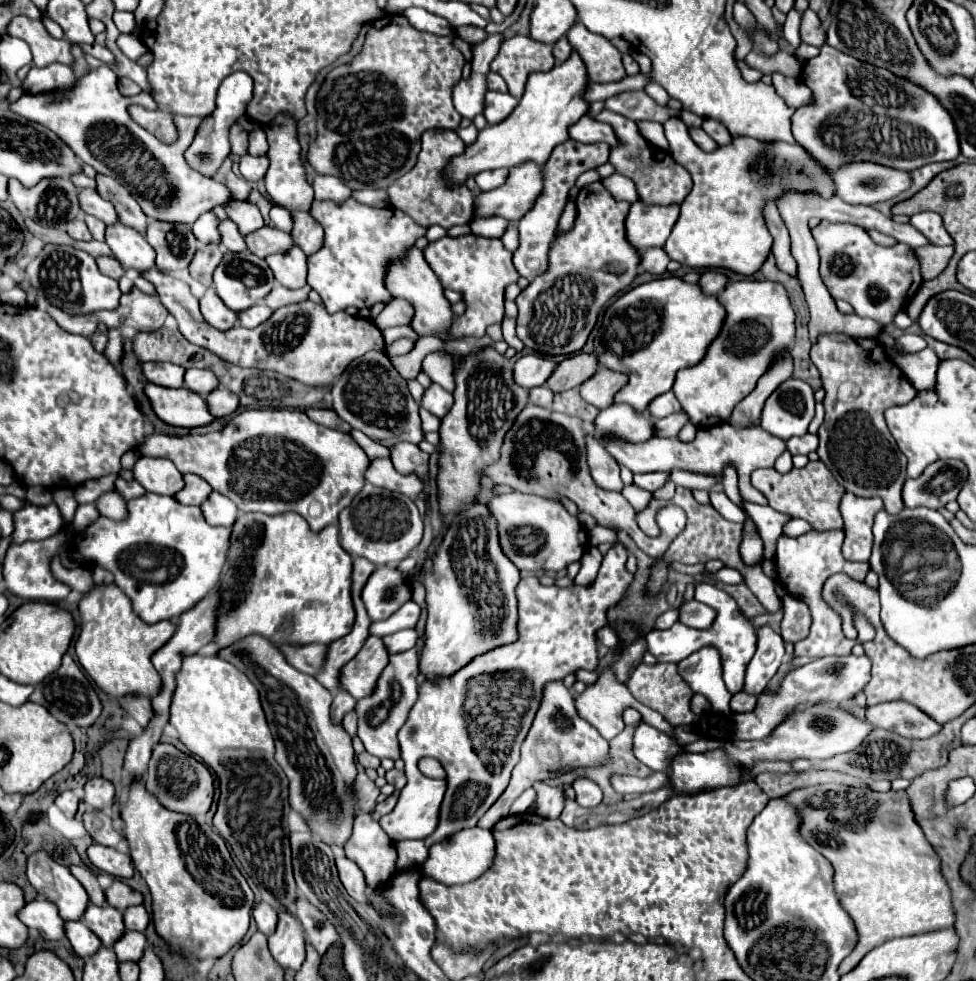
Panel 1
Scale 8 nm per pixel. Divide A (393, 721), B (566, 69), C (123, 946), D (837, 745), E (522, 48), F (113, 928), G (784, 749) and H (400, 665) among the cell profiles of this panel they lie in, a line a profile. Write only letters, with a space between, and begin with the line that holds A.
A H
B
C
D G
E
F

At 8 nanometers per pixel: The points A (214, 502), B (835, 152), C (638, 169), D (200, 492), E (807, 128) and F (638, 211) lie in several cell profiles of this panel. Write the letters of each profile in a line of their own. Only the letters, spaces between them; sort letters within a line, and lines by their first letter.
A
B E
C
D
F

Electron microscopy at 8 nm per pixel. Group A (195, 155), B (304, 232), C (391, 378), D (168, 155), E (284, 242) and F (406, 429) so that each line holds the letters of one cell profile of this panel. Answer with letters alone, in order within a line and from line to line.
A
B
C F
D
E

